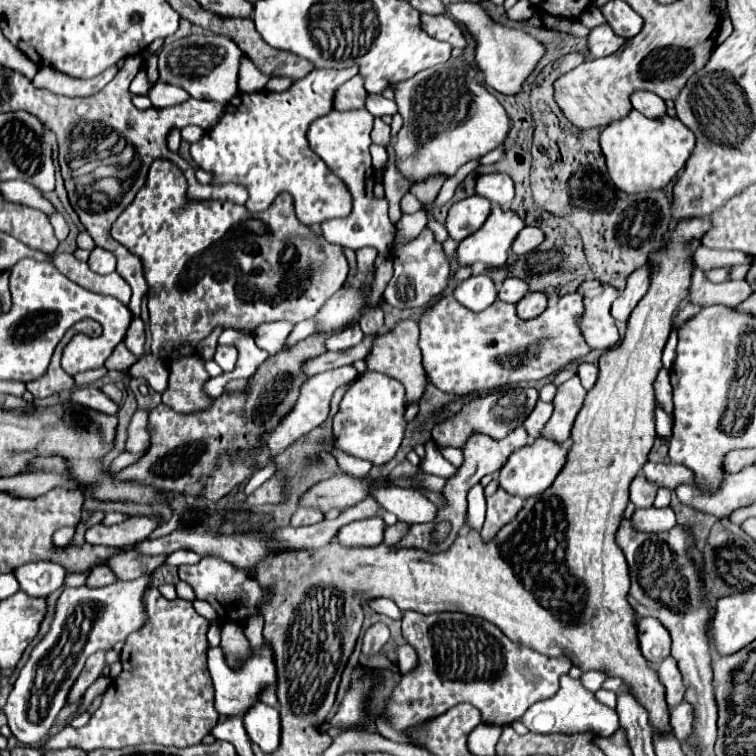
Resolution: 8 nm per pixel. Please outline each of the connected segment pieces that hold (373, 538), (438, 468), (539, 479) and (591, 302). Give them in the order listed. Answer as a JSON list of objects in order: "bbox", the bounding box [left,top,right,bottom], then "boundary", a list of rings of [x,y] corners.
[{"bbox":[337,516,387,546],"boundary":[[[379,516],[369,520],[359,520],[341,528],[337,538],[345,546],[377,546],[383,542],[385,526],[387,526],[385,520]]]},{"bbox":[423,440,457,478],"boundary":[[[429,440],[429,442],[425,444],[425,452],[427,452],[427,454],[425,454],[425,460],[423,460],[425,472],[437,474],[437,476],[441,476],[441,478],[451,478],[451,476],[457,474],[457,468],[455,468],[449,460],[443,458],[443,454],[439,452],[439,448],[437,448],[437,444],[435,444],[433,440]]]},{"bbox":[499,438,567,498],"boundary":[[[537,438],[533,444],[525,444],[523,448],[515,450],[507,464],[499,470],[499,486],[503,490],[507,490],[509,494],[521,496],[521,498],[531,498],[537,494],[543,494],[553,480],[557,478],[557,474],[561,472],[561,468],[567,462],[567,448],[555,440],[549,438]]]},{"bbox":[577,280,619,350],"boundary":[[[587,280],[577,292],[585,298],[585,320],[581,320],[581,330],[587,344],[593,350],[611,348],[619,340],[617,326],[611,316],[611,304],[619,296],[617,288],[597,280]]]}]

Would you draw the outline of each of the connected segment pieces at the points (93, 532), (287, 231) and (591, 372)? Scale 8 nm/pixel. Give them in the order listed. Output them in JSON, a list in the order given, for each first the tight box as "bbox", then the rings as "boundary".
[{"bbox":[85,516,159,546],"boundary":[[[137,516],[137,518],[129,518],[121,524],[113,524],[113,526],[103,526],[103,524],[95,524],[93,528],[89,528],[85,532],[85,542],[93,544],[93,546],[129,546],[135,544],[139,540],[145,540],[145,536],[149,536],[155,528],[159,526],[157,518],[145,518],[145,516]]]},{"bbox":[111,160,349,360],"boundary":[[[155,160],[151,164],[145,186],[113,222],[111,236],[143,260],[149,284],[151,352],[163,360],[191,354],[215,326],[253,332],[265,322],[285,320],[297,324],[313,318],[345,284],[349,272],[343,248],[327,242],[323,236],[315,236],[309,226],[297,220],[289,192],[281,192],[265,212],[249,212],[245,206],[229,200],[189,200],[187,180],[169,160]]]},{"bbox":[579,362,599,390],"boundary":[[[581,362],[581,366],[579,366],[579,378],[581,378],[581,384],[583,384],[585,390],[591,390],[593,388],[593,384],[597,380],[597,374],[599,374],[597,366],[587,364],[587,362]]]}]

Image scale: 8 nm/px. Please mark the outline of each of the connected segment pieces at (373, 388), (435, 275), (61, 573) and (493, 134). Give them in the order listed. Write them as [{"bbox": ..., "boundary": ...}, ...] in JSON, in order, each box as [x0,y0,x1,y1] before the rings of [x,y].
[{"bbox":[327,372,407,476],"boundary":[[[365,372],[349,386],[341,400],[339,412],[333,418],[332,429],[335,432],[335,442],[341,450],[335,446],[335,442],[331,442],[327,446],[327,452],[331,452],[331,456],[349,476],[367,476],[371,470],[371,464],[379,466],[391,460],[391,454],[397,452],[399,442],[403,440],[405,428],[407,428],[405,386],[399,380],[389,378],[387,374]]]},{"bbox":[385,228,451,308],"boundary":[[[425,228],[419,236],[405,244],[395,244],[391,248],[393,256],[393,278],[385,288],[385,302],[393,308],[421,308],[427,306],[429,302],[437,300],[451,278],[451,262],[443,252],[443,246],[435,242],[433,232]]]},{"bbox":[15,560,65,596],"boundary":[[[39,560],[31,564],[23,564],[15,570],[15,576],[21,584],[21,590],[29,596],[49,596],[57,588],[61,588],[65,580],[65,568],[57,562]]]},{"bbox":[393,58,509,182],"boundary":[[[459,58],[419,72],[395,86],[395,102],[405,124],[393,140],[399,170],[413,182],[431,174],[453,176],[469,160],[501,146],[509,132],[509,114],[503,104],[477,82],[473,66]]]}]

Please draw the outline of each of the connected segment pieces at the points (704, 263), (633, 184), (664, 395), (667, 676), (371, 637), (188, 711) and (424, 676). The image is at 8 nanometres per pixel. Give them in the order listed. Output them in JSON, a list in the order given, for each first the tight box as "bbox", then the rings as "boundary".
[{"bbox":[695,248,753,270],"boundary":[[[697,248],[695,252],[695,264],[701,270],[709,270],[721,264],[749,264],[753,258],[743,252],[721,252],[721,250],[709,250],[709,248]]]},{"bbox":[601,110,695,194],"boundary":[[[631,110],[625,118],[609,124],[601,132],[601,148],[607,158],[611,180],[623,192],[635,194],[665,188],[691,156],[695,136],[679,118],[661,116],[651,120],[637,110]]]},{"bbox":[655,370,674,414],"boundary":[[[661,370],[657,380],[655,380],[655,396],[657,396],[657,402],[659,407],[663,408],[667,414],[671,414],[674,410],[673,400],[671,400],[671,382],[670,371]]]},{"bbox":[657,656,685,708],"boundary":[[[673,656],[665,658],[661,662],[661,666],[657,668],[657,674],[659,674],[659,680],[663,682],[663,686],[667,690],[669,708],[675,708],[685,698],[685,684],[683,684],[683,676],[681,676],[681,670],[679,670],[675,658]]]},{"bbox":[363,622,389,654],"boundary":[[[377,622],[377,624],[369,626],[369,630],[363,634],[363,652],[375,654],[375,650],[381,650],[387,640],[389,640],[387,624]]]},{"bbox":[45,588,219,752],"boundary":[[[157,588],[145,590],[143,608],[147,614],[147,622],[141,630],[127,636],[125,648],[121,650],[123,670],[105,690],[99,710],[83,728],[75,730],[67,726],[59,734],[51,736],[45,742],[45,750],[81,748],[85,752],[91,752],[97,748],[125,748],[145,742],[185,748],[199,744],[203,736],[209,734],[211,728],[217,724],[219,714],[213,708],[213,684],[209,684],[209,672],[205,672],[205,652],[209,650],[205,634],[209,630],[209,622],[195,612],[189,600],[167,600],[159,594]]]},{"bbox":[385,610,573,730],"boundary":[[[409,610],[403,614],[403,636],[417,650],[419,666],[401,678],[387,706],[385,714],[397,730],[403,730],[405,726],[409,728],[427,718],[441,716],[443,712],[461,702],[469,702],[479,708],[485,724],[505,726],[521,718],[531,704],[551,698],[559,690],[561,674],[567,674],[567,670],[573,666],[567,656],[545,656],[529,646],[509,640],[495,624],[489,624],[479,616],[465,616],[461,612],[437,612],[425,616]]]}]

